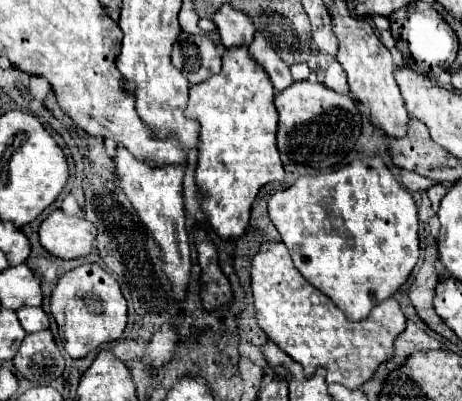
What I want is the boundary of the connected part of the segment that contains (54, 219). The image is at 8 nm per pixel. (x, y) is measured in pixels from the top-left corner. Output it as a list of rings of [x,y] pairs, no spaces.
[[[62,209],[50,213],[40,225],[42,247],[60,259],[84,257],[92,251],[96,227],[84,217],[68,217]]]

